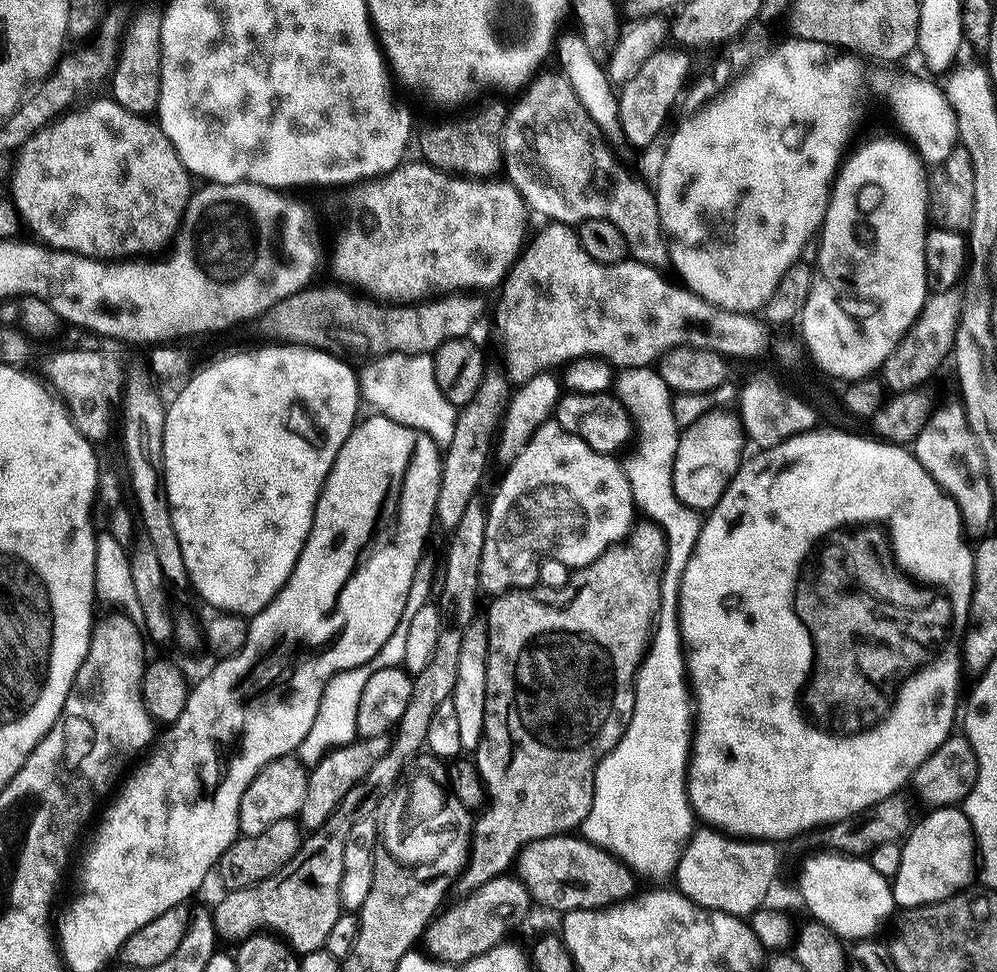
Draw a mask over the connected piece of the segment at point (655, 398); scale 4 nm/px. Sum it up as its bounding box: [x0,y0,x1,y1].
[613,368,681,521]

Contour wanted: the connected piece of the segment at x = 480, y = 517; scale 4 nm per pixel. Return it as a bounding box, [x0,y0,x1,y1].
[438,502,488,626]

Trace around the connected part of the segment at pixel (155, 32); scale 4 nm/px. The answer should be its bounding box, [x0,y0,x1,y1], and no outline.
[111,8,162,114]

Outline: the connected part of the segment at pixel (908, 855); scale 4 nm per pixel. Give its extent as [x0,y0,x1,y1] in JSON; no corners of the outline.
[891,806,978,909]

